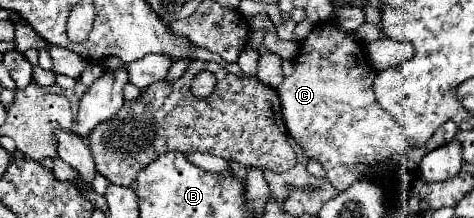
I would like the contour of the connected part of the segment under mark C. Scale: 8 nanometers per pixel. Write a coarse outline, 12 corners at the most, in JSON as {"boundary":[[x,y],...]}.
{"boundary":[[317,25],[277,87],[287,131],[347,189],[349,167],[419,149],[373,95],[355,33]]}

